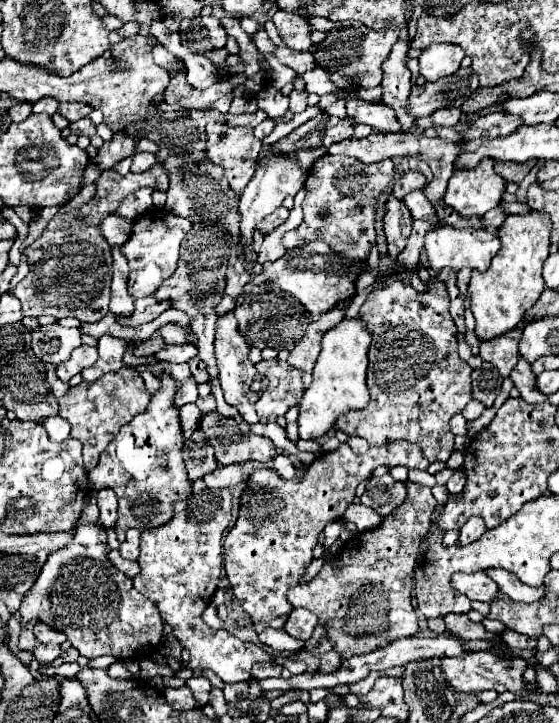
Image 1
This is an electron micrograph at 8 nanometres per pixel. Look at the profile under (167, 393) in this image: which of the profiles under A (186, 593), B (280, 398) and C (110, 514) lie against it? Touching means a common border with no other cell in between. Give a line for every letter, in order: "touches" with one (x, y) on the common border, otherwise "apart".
A: touches (172, 515)
B: apart
C: touches (117, 502)

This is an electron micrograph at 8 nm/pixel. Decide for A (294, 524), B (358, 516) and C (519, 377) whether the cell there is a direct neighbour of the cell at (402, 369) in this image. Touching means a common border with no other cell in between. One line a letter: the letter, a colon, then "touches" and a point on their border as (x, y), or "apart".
A: touches (405, 440)
B: apart
C: apart

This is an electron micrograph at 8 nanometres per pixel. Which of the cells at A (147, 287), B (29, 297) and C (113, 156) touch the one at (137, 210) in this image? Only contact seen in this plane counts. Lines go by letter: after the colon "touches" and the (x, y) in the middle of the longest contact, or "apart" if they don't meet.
A: touches (144, 214)
B: touches (130, 193)
C: apart

